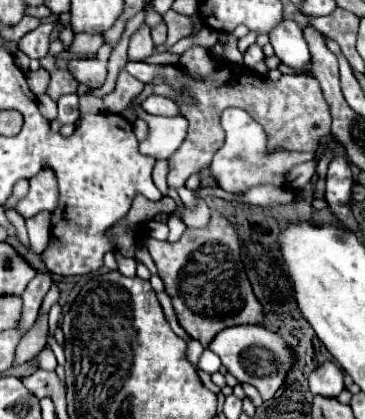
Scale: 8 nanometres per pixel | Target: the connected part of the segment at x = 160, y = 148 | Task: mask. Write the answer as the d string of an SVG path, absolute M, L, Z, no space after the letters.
M130 107L132 113L148 123L148 137L140 141L140 153L154 157L156 160L168 159L180 147L185 139L188 121L184 117L164 117L150 115L142 109Z

